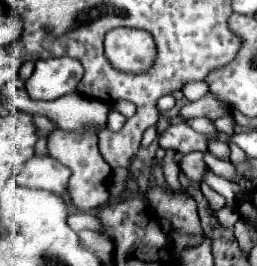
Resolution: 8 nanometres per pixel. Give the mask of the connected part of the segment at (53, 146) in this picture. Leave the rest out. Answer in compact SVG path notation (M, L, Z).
M55 129L47 137L47 155L63 163L65 167L69 167L71 177L69 177L67 195L77 209L89 211L109 203L109 189L105 183L107 183L107 177L111 175L111 167L103 161L97 149L97 135L81 135L81 133L67 133L63 129Z

